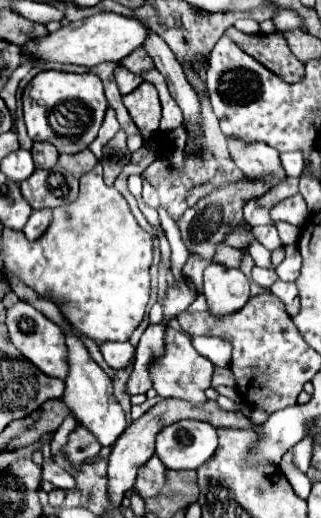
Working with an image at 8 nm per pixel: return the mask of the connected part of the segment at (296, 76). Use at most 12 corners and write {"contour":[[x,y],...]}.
{"contour":[[230,26],[224,36],[252,58],[268,62],[284,82],[300,82],[304,64],[286,38],[244,34]]}

